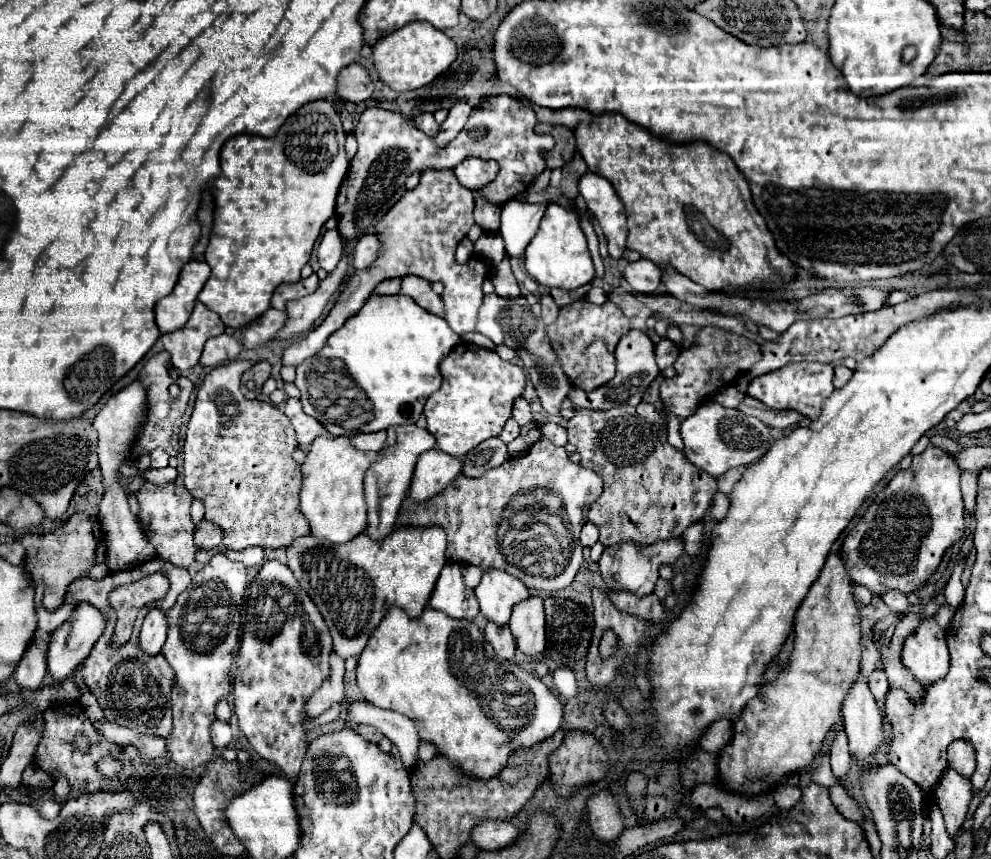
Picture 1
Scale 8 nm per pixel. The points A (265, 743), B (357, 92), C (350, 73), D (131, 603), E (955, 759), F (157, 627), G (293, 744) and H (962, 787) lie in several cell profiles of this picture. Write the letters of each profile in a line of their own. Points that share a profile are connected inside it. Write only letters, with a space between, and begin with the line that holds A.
A G
B C
D
E
F
H

